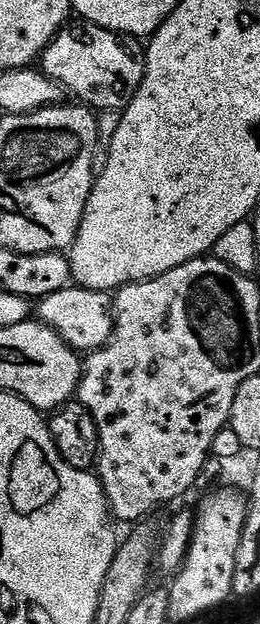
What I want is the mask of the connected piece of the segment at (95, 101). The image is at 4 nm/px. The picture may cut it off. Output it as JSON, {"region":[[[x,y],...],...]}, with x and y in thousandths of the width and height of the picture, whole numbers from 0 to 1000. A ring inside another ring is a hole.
{"region":[[[327,32],[258,38],[223,50],[223,56],[185,71],[154,95],[154,111],[200,128],[215,128],[273,152],[285,151],[304,165],[327,167],[365,178],[481,176],[523,154],[562,114],[562,83],[550,69],[527,61],[488,59],[481,66],[458,56],[381,42],[358,42]]]}

